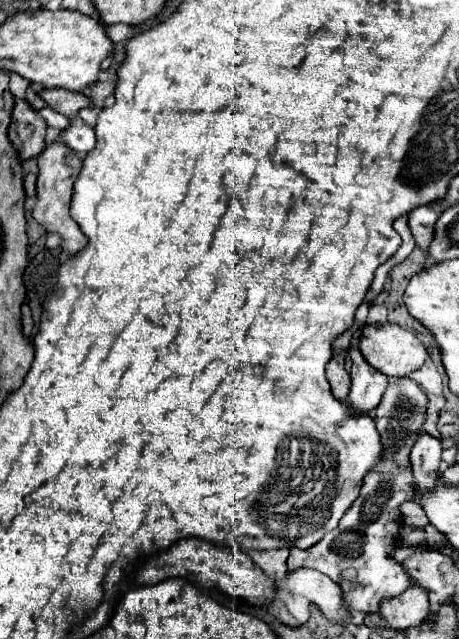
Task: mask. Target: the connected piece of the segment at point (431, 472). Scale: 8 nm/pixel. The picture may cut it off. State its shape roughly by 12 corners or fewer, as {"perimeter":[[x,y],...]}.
{"perimeter":[[421,431],[411,449],[413,487],[435,485],[441,441]]}

